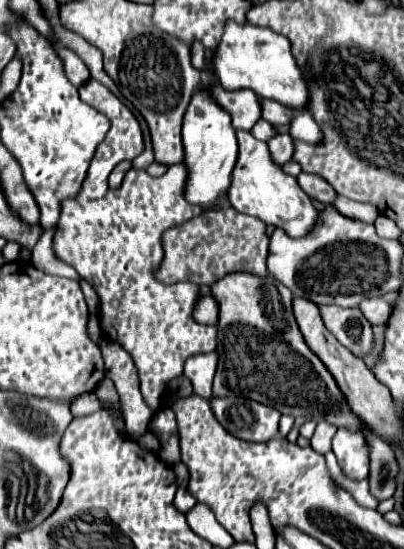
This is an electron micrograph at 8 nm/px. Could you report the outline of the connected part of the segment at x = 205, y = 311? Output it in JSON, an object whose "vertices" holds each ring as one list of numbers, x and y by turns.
{"vertices":[[203,291,201,301,199,301,197,305,199,305,199,307,195,309,195,319,197,319,199,323,205,323,205,325,215,325,217,319,219,319,219,315,217,315,217,313,219,313,219,307,217,307,215,297]]}

